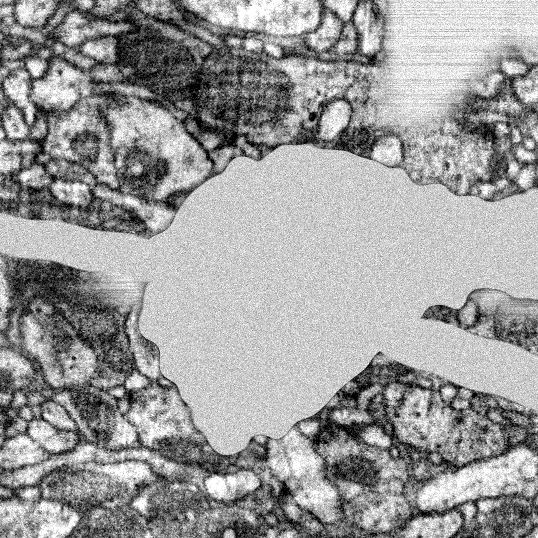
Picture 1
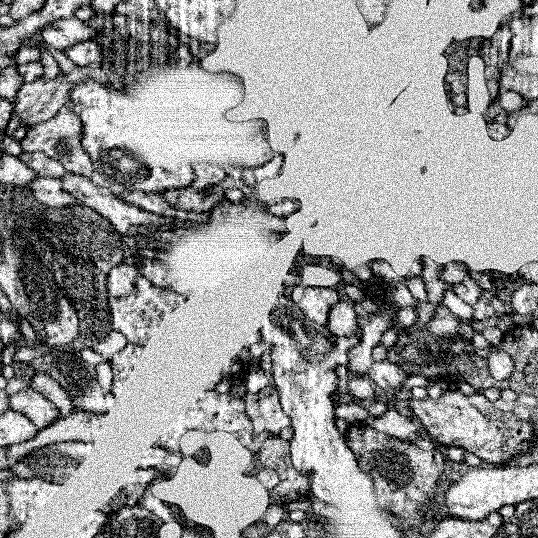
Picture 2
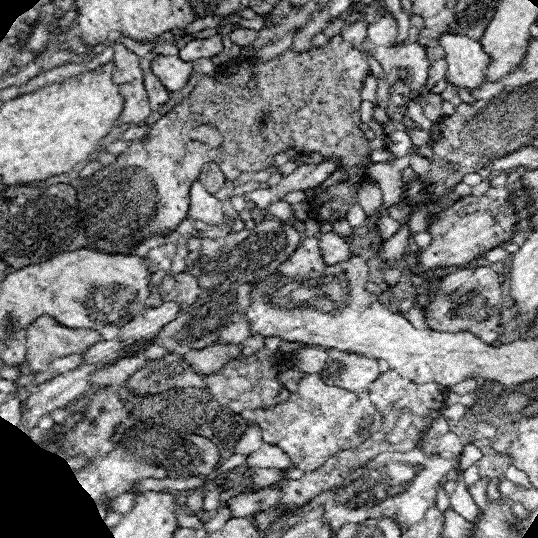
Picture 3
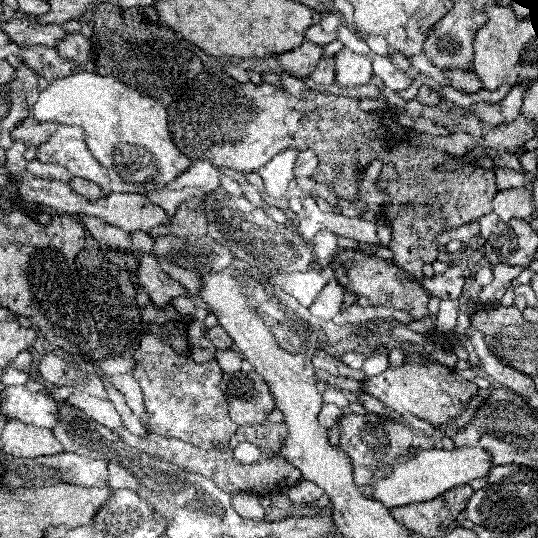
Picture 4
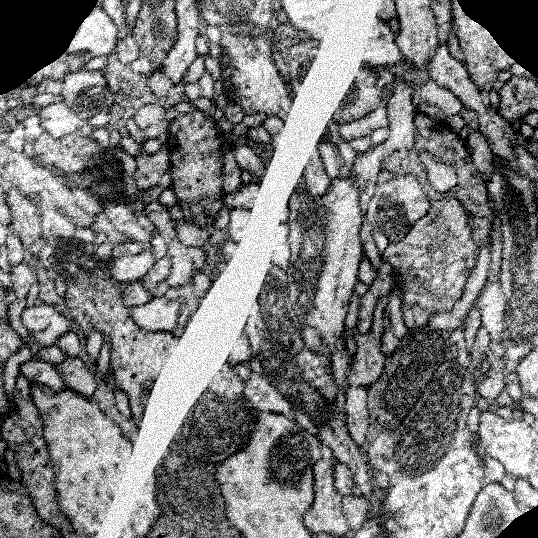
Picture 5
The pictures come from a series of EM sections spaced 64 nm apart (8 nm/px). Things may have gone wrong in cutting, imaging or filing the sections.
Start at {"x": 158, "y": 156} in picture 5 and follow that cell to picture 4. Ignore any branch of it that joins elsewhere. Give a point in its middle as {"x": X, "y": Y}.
{"x": 241, "y": 126}

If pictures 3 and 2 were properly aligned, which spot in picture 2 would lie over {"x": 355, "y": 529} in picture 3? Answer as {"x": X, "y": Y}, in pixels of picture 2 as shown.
{"x": 145, "y": 516}

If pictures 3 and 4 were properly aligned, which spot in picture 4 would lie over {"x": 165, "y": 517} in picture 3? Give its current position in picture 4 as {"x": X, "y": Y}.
{"x": 13, "y": 352}

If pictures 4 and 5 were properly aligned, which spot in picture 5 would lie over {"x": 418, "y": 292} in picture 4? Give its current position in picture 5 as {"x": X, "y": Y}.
{"x": 182, "y": 134}

